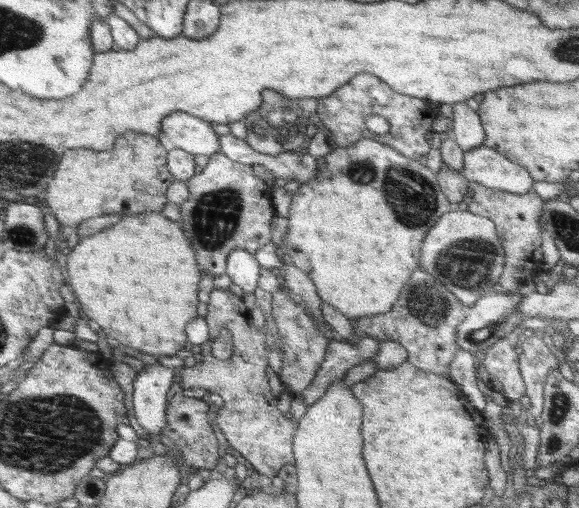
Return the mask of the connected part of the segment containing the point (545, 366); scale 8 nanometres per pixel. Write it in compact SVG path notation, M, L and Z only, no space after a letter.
M541 333L523 337L519 343L521 354L518 355L520 375L526 386L526 396L531 400L528 411L521 410L527 417L540 416L544 405L544 384L551 370L559 368L562 357L543 342Z

